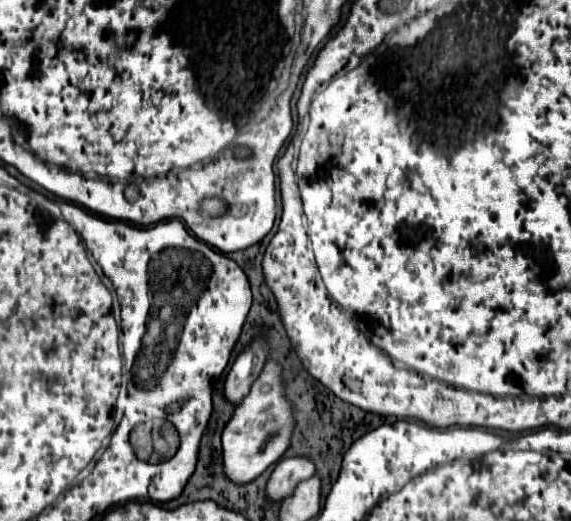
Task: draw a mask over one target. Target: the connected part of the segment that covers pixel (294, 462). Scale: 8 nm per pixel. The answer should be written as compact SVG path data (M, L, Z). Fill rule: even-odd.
M304 455L286 457L286 459L278 461L278 465L270 477L270 485L266 489L268 489L270 497L280 501L294 491L294 485L298 485L298 481L310 479L314 473L316 473L316 465L310 457L304 457Z

